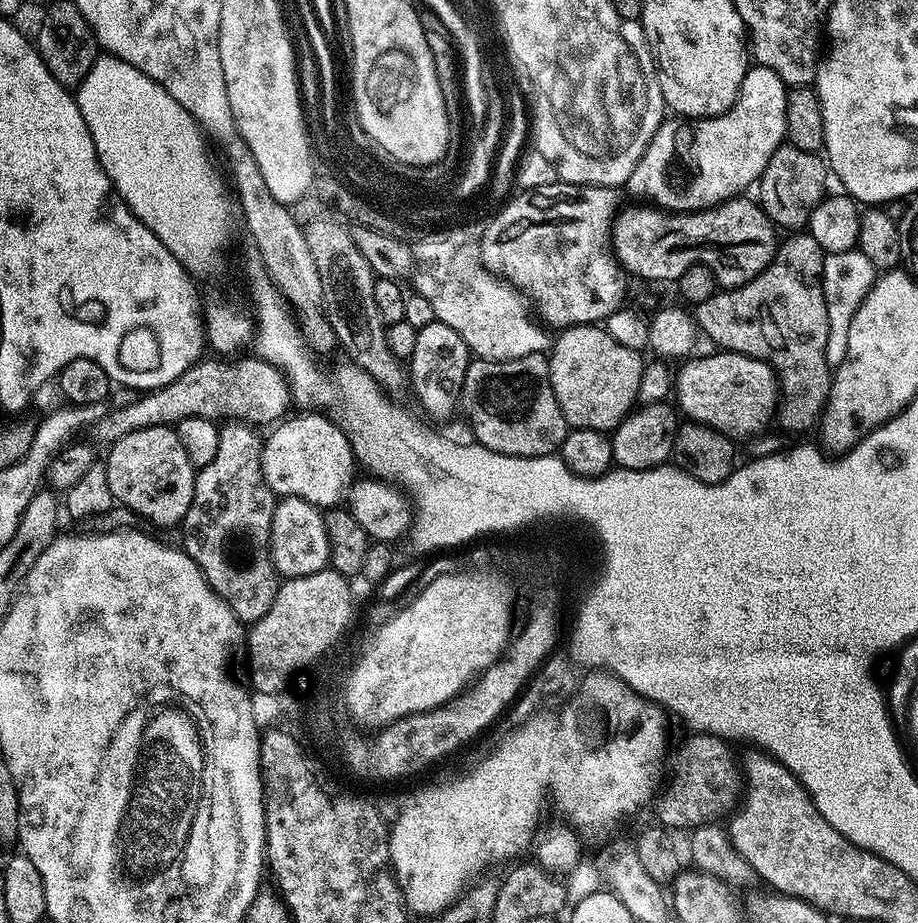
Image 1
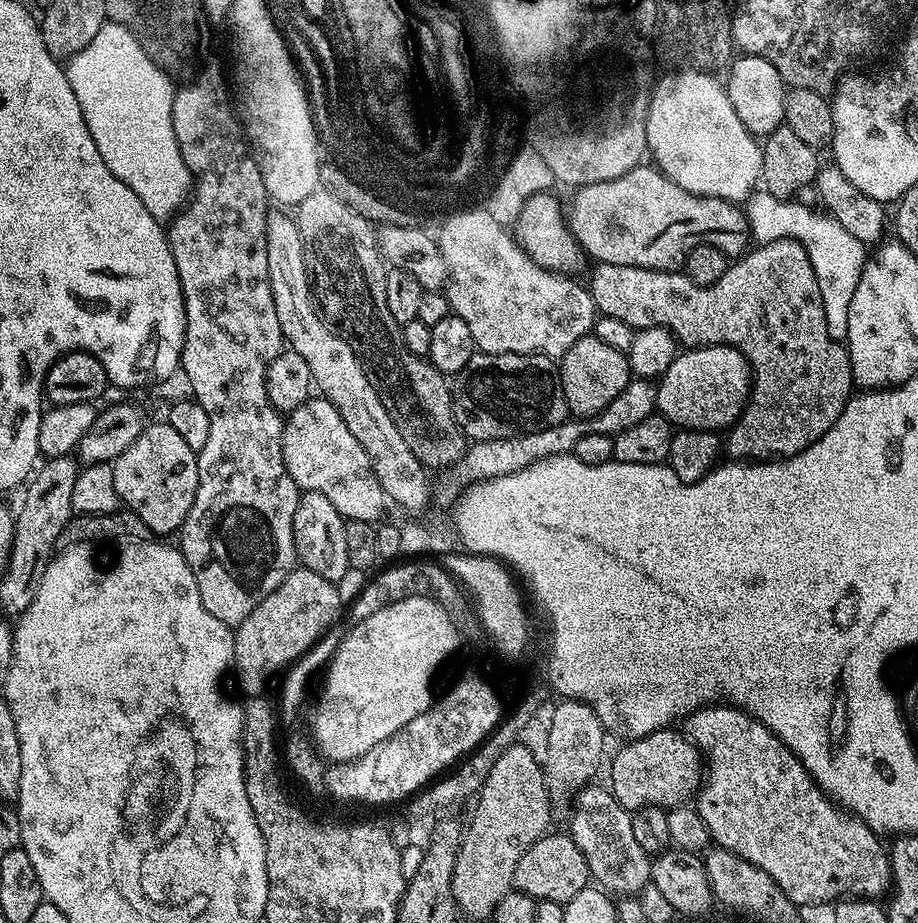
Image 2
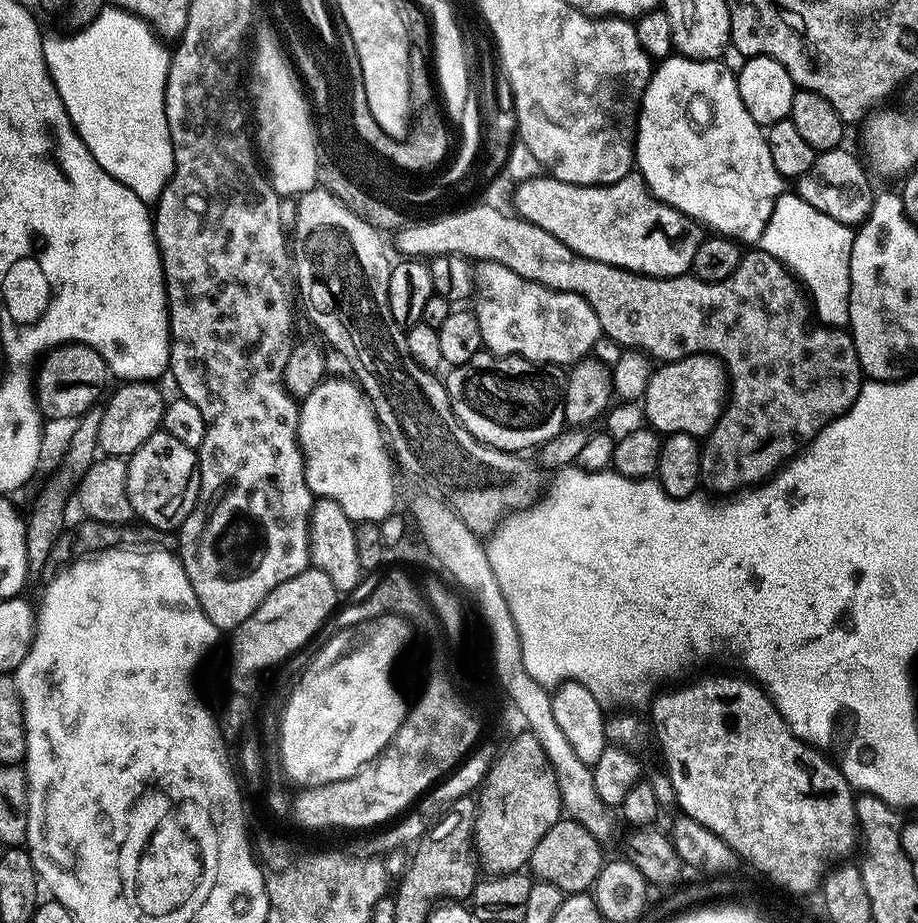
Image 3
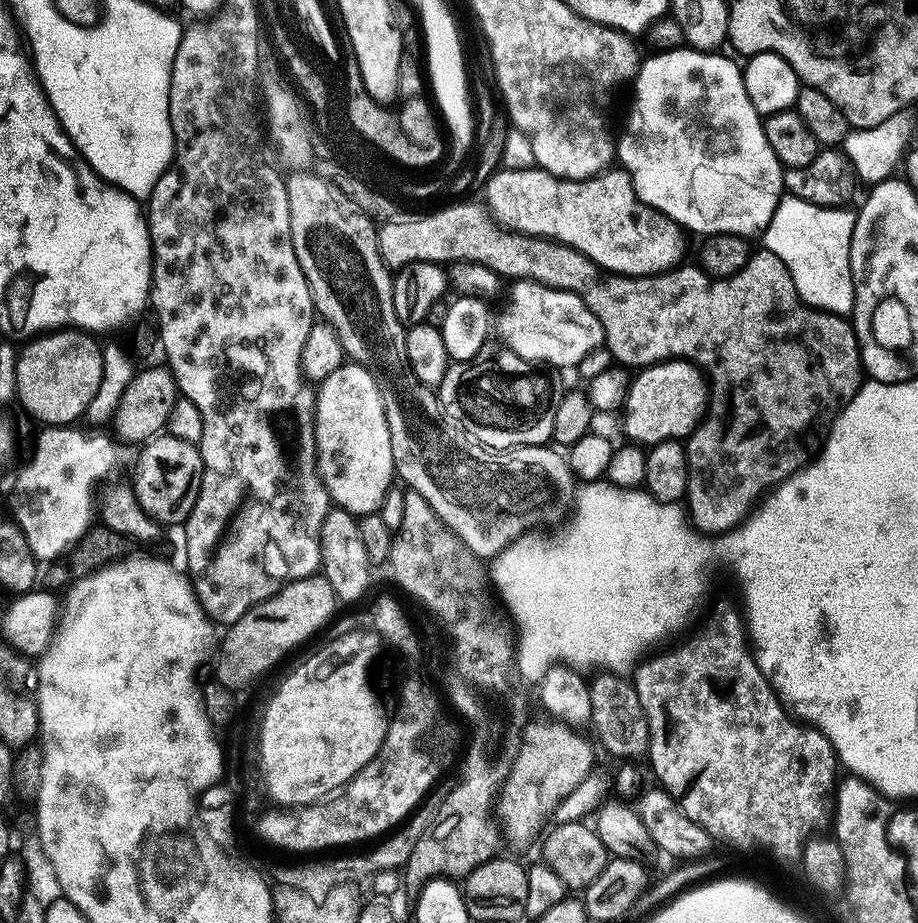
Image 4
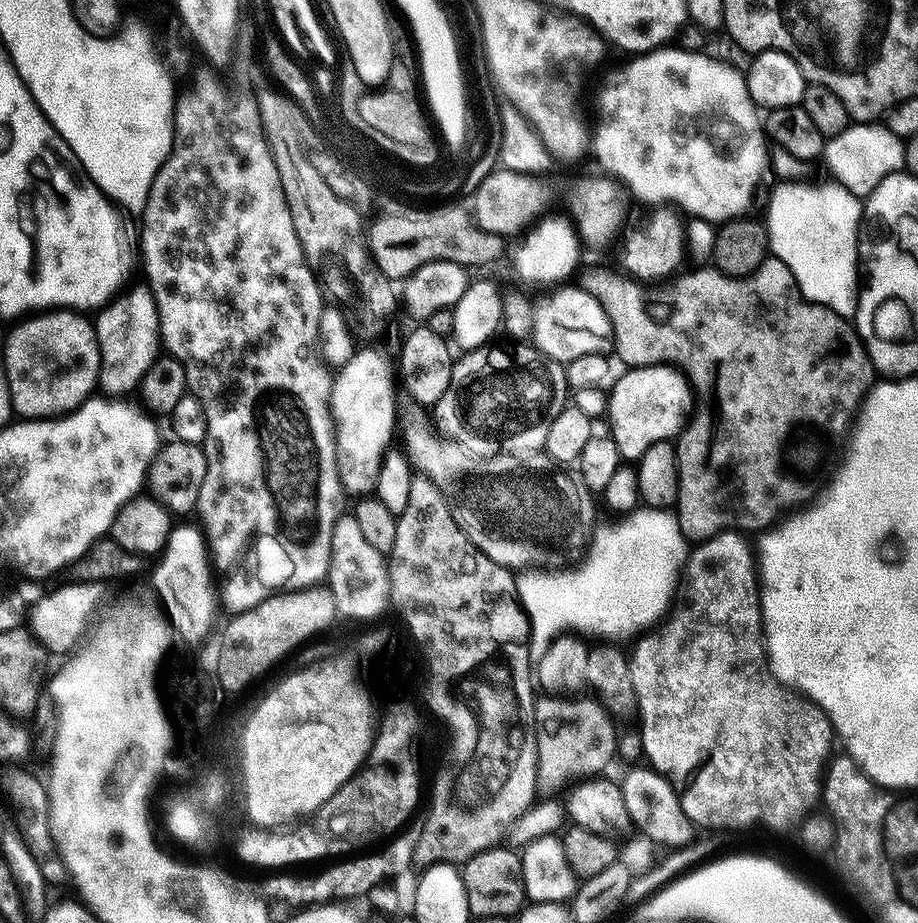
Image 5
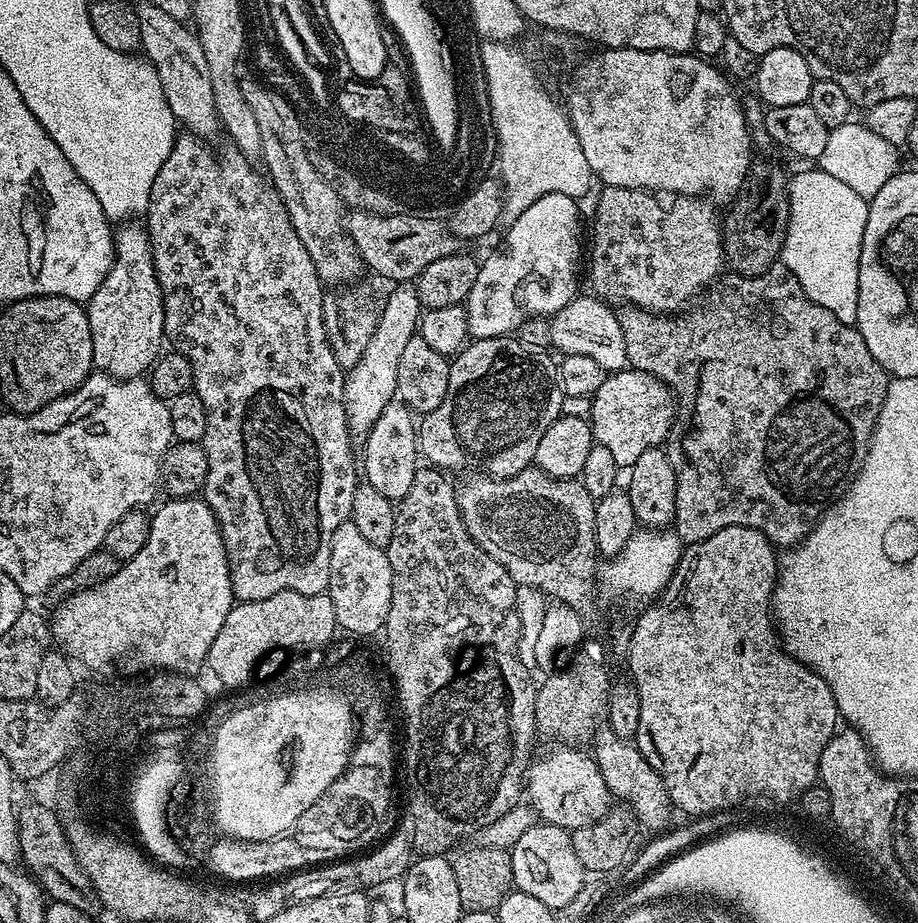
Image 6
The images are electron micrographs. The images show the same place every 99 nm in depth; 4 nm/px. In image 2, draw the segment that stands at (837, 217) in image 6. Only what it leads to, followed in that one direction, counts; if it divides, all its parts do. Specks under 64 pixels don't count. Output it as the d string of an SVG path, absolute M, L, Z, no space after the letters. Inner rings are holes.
M758 190L748 197L746 201L746 211L748 214L748 227L750 229L751 235L754 237L755 243L757 245L769 244L775 240L785 239L786 234L790 234L791 239L796 240L805 250L806 254L810 254L810 262L814 266L814 274L818 278L818 290L822 290L822 306L826 310L826 326L833 330L844 330L848 327L848 319L850 318L850 298L854 298L854 290L858 290L858 282L860 281L860 275L864 269L866 263L866 245L854 238L849 231L844 230L842 226L832 218L832 216L825 214L823 211L815 212L812 208L807 208L804 204L792 204L796 202L789 202L787 199L781 198L779 196L772 195L771 192L767 190Z

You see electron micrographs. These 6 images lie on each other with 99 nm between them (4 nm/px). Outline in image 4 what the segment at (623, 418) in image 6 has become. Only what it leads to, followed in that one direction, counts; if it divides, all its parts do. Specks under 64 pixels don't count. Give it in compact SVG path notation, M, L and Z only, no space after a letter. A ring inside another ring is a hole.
M666 360L647 365L635 373L628 387L628 399L624 401L624 432L629 441L641 446L651 446L663 440L680 440L692 435L708 410L710 384L705 373L686 360Z

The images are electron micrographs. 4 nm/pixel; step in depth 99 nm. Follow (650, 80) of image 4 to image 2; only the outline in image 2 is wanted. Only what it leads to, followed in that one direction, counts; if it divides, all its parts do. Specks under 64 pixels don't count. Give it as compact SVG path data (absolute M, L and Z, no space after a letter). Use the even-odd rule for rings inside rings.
M684 70L653 101L648 146L655 167L682 190L695 196L744 202L757 191L764 175L761 141L738 116L733 97L704 70Z

